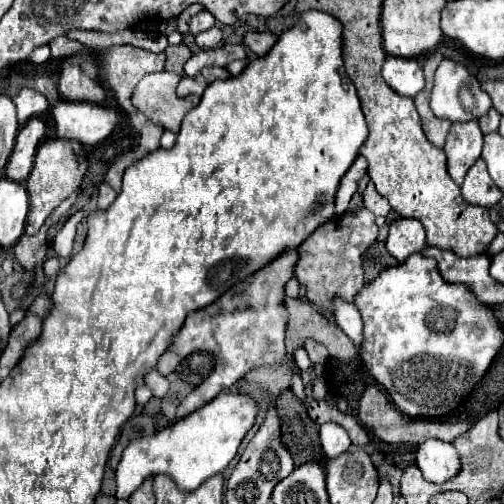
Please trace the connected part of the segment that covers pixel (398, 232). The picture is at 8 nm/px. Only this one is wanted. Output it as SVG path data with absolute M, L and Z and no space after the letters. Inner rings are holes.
M399 218L389 226L385 244L391 256L395 256L399 262L405 262L405 258L425 248L425 230L417 220Z

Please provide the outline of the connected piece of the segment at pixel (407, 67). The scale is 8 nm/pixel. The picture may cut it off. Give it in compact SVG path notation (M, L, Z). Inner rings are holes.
M387 56L383 64L385 82L401 96L415 98L425 88L425 76L417 60Z

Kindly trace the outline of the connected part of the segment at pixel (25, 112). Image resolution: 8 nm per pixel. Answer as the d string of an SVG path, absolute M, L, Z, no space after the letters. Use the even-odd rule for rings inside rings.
M23 88L15 98L13 98L15 106L17 106L17 120L23 126L27 120L39 116L41 112L45 112L49 108L49 102L43 94L39 94L33 88Z

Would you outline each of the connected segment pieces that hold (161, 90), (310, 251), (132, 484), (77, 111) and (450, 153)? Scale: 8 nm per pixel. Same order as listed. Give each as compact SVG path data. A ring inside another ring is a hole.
M157 72L145 76L133 90L133 106L145 114L147 120L165 126L165 130L179 132L185 114L199 104L199 96L179 98L175 94L181 76L171 72Z
M361 210L357 216L341 214L333 218L333 222L317 228L299 246L299 260L295 266L295 278L299 280L301 286L305 286L307 298L323 310L331 310L333 296L341 296L347 302L353 302L353 296L365 284L361 256L375 238L377 238L375 216L369 214L369 210Z
M221 392L199 410L177 420L173 426L129 442L117 466L117 498L129 498L129 494L135 492L147 478L155 478L159 474L169 476L183 492L197 490L205 478L223 472L235 458L243 436L255 422L255 414L257 406L251 398Z
M59 100L51 108L51 116L57 138L77 140L85 146L105 140L117 124L117 112L113 108L103 108L91 102Z
M477 120L451 124L445 142L445 154L447 154L447 170L455 184L463 182L467 170L481 156L481 148L483 148L483 134L479 130Z

